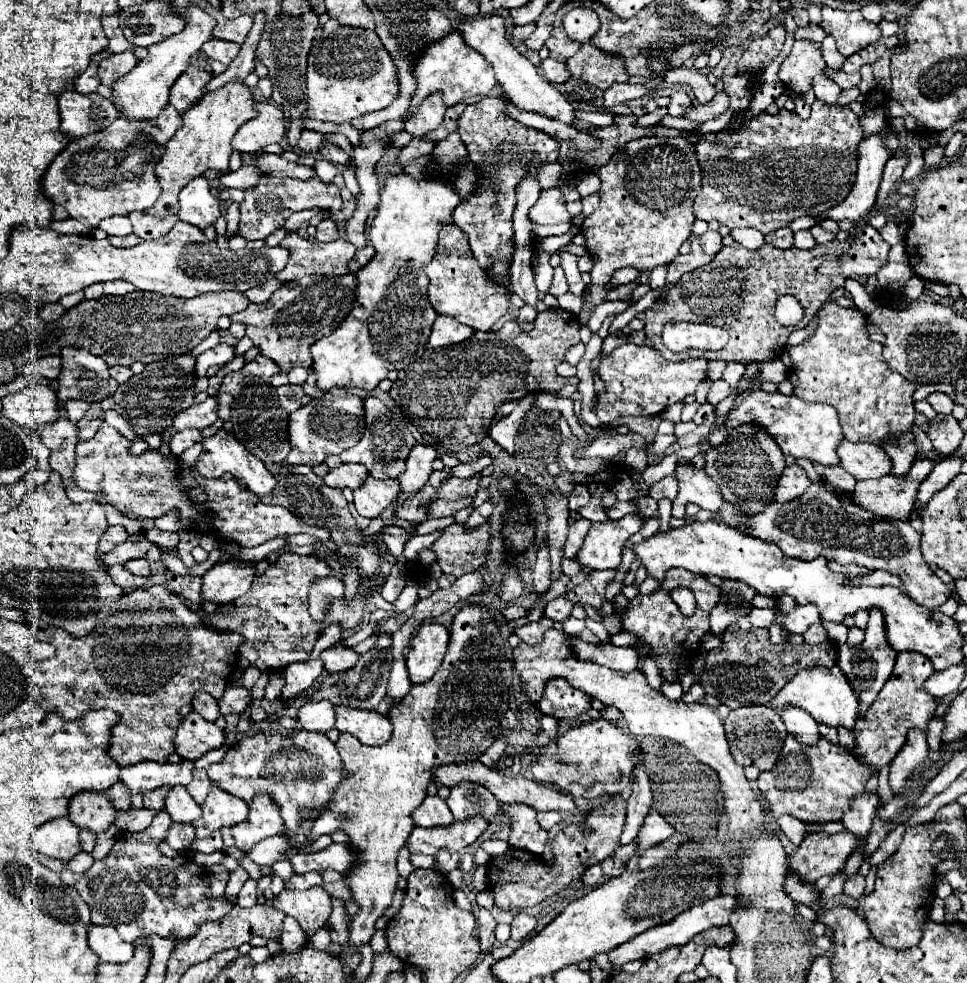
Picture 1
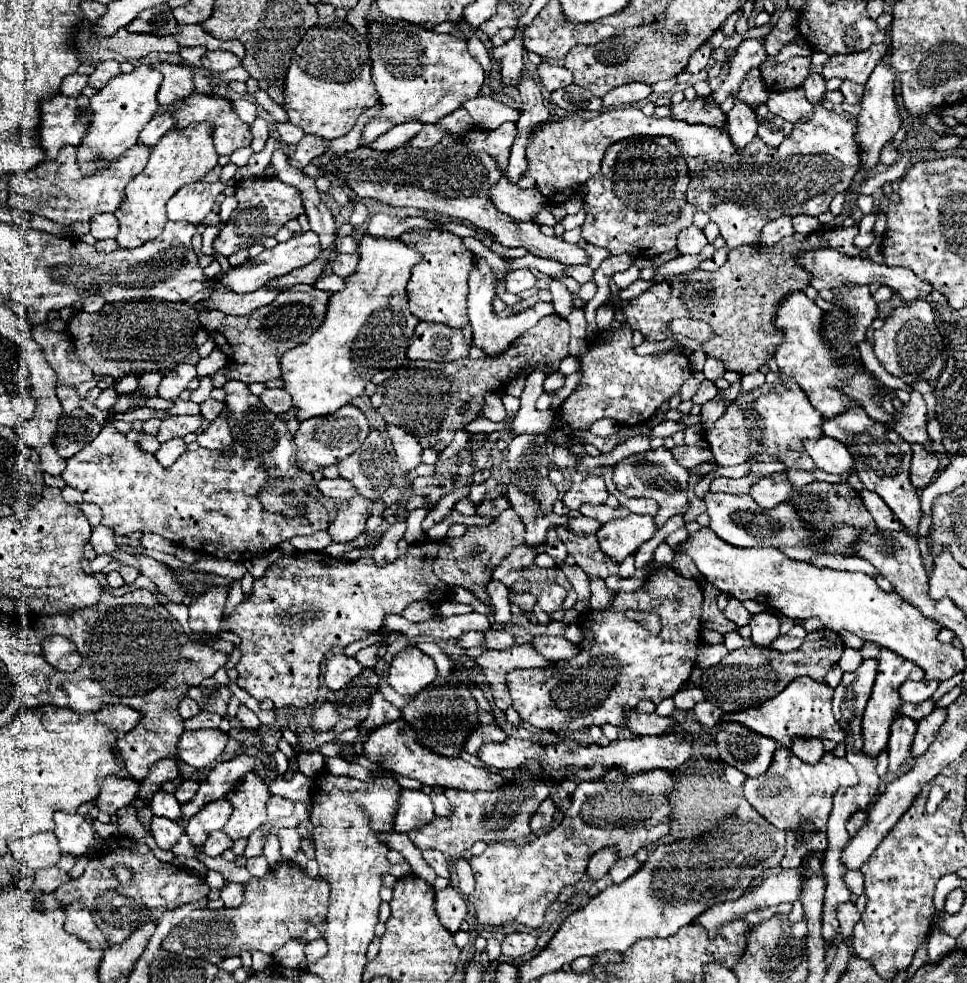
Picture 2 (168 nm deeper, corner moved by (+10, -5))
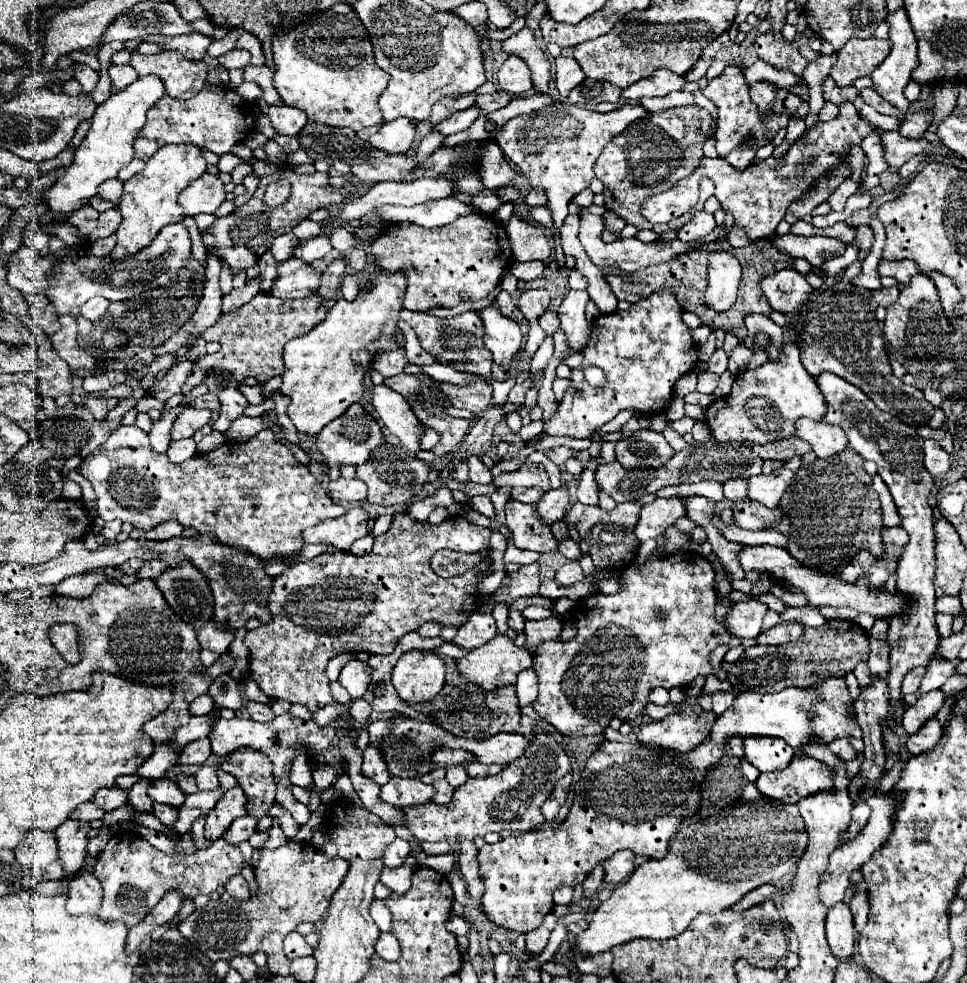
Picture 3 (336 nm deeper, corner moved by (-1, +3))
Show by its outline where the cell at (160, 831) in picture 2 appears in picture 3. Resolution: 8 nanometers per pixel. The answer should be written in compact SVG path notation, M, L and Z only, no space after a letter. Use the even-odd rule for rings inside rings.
M153 804L153 814L165 824L165 826L169 826L169 824L173 824L175 820L177 820L177 808L175 806L167 806L167 804Z

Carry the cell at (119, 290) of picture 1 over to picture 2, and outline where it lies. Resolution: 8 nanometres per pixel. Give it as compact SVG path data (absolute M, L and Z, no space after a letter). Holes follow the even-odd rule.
M92 294L92 296L88 296L86 300L84 300L84 304L82 304L82 310L84 312L98 312L102 306L106 304L106 300L102 298L102 296L96 296L96 294Z

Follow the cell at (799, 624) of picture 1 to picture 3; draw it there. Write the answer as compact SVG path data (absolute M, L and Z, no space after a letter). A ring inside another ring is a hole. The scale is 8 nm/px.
M759 600L735 602L727 614L727 632L737 638L755 638L759 634L759 622L763 620L767 606Z

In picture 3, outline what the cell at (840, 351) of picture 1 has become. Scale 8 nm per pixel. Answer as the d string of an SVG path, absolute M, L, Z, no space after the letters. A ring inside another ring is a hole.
M783 268L783 270L777 270L775 274L765 276L761 280L761 290L769 300L771 308L783 314L797 312L797 308L805 304L809 300L809 294L813 292L805 276L801 276L793 268Z

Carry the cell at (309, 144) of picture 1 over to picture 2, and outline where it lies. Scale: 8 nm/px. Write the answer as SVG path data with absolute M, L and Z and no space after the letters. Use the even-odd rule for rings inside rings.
M284 122L284 124L278 124L278 134L280 134L280 140L284 142L284 144L288 144L288 146L292 146L292 144L298 144L302 138L304 138L304 132L298 128L298 126L294 126L294 124L290 124L290 122Z

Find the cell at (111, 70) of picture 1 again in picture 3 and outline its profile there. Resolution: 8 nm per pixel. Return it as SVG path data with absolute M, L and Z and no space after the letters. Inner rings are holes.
M125 64L125 66L111 66L109 68L109 76L111 76L111 82L121 90L121 88L127 88L129 84L133 84L137 78L139 78L139 74L129 66L129 64Z

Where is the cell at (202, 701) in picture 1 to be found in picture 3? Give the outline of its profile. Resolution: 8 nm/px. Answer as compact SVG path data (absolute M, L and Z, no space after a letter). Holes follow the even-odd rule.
M203 694L203 696L197 696L191 706L189 706L189 714L191 716L205 716L213 712L213 698L209 694Z

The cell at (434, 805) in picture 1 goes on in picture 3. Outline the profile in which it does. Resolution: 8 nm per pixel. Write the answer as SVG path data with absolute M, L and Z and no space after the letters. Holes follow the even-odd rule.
M391 778L381 786L381 800L395 808L407 808L413 804L425 804L433 798L433 786L423 784L419 778Z

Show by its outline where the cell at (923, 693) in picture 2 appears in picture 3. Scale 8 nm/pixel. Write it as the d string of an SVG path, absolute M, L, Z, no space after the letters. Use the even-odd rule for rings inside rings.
M913 668L907 672L907 676L903 678L903 694L915 694L919 684L921 684L921 678L925 674L925 668Z

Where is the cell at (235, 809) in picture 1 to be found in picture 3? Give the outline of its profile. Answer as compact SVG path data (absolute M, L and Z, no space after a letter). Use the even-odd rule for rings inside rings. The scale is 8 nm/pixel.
M235 786L227 790L215 804L215 808L209 812L207 822L205 822L205 836L209 840L217 840L225 834L225 830L231 826L235 818L245 816L245 806L247 806L247 796L245 792Z

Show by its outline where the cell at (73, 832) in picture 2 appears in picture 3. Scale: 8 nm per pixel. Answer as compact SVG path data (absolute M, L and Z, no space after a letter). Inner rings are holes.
M65 820L55 836L57 836L57 858L63 866L63 878L61 880L71 880L77 870L83 864L83 858L87 854L87 832L89 832L89 824L79 822L79 820Z

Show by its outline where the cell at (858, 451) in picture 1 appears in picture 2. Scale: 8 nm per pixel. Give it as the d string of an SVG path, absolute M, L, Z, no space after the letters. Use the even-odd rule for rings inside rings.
M822 436L818 440L806 440L804 444L806 452L814 460L814 464L830 474L844 474L844 472L854 472L854 458L848 452L848 448L828 436Z

